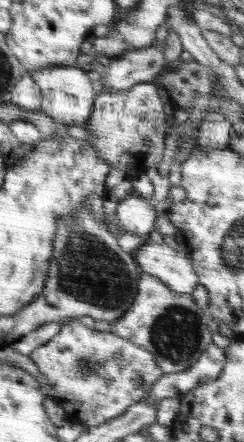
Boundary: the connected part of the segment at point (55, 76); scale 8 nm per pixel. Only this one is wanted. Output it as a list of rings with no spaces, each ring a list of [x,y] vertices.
[[[50,66],[29,72],[34,82],[41,88],[43,101],[41,112],[46,113],[55,122],[84,127],[93,112],[94,101],[99,89],[92,82],[87,73],[81,68],[73,66]]]

